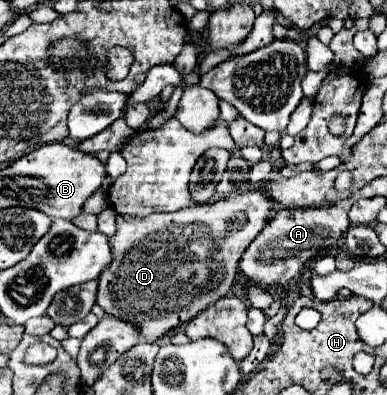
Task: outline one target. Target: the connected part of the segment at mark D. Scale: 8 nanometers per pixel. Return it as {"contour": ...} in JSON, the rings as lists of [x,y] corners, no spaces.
{"contour":[[[249,190],[225,200],[207,202],[169,214],[151,214],[147,218],[117,216],[117,234],[109,238],[113,262],[99,278],[97,304],[105,310],[105,314],[139,326],[139,334],[147,342],[163,338],[173,328],[179,328],[181,324],[195,318],[195,314],[203,312],[203,308],[211,306],[211,302],[217,302],[229,294],[237,274],[239,258],[243,256],[249,242],[265,228],[273,212],[275,202],[265,196],[263,190]]]}

